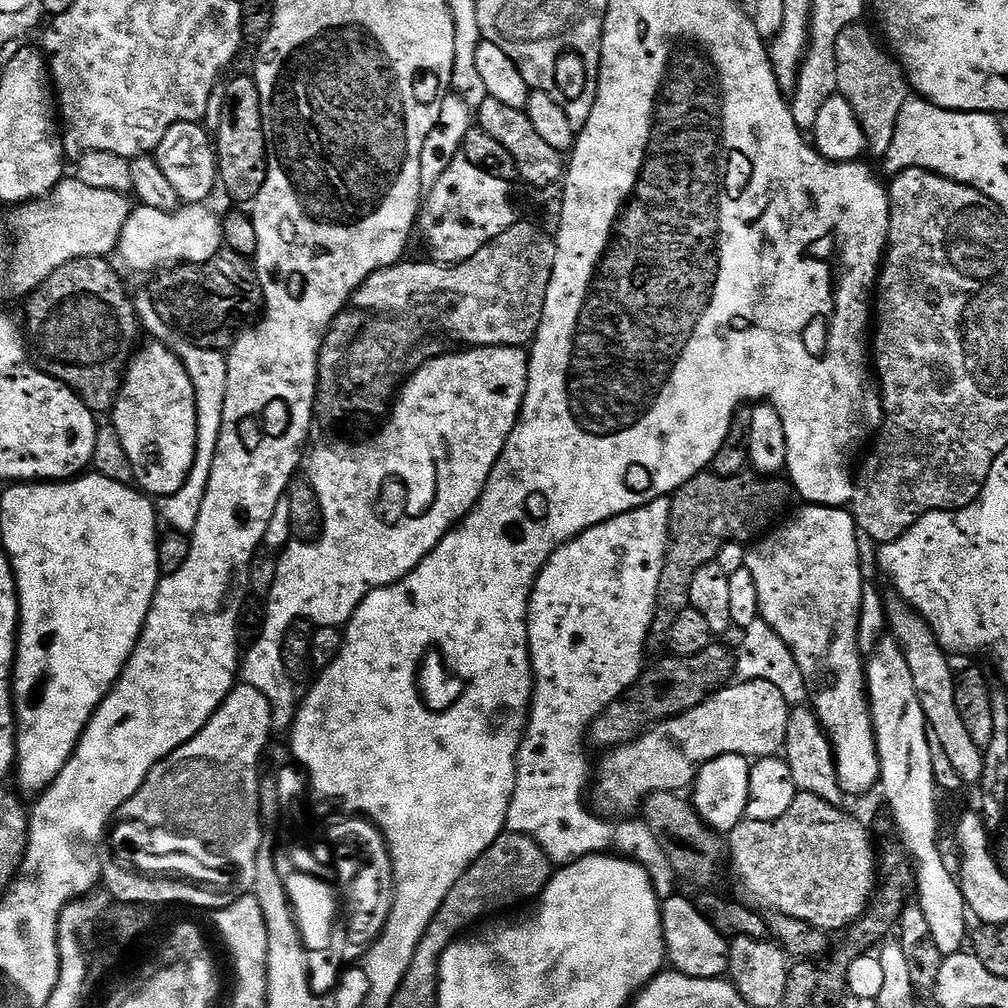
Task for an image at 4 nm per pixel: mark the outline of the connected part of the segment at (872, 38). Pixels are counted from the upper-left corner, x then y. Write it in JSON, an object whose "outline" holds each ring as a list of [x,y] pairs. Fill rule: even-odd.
{"outline":[[[857,22],[838,34],[838,92],[850,102],[864,130],[864,137],[868,140],[867,151],[883,158],[888,155],[890,142],[894,142],[894,130],[904,105],[910,99],[910,85],[899,59],[866,25]]]}

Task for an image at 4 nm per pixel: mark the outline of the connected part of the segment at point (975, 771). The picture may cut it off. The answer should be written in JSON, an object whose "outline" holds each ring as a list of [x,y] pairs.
{"outline":[[[889,595],[886,600],[886,624],[891,635],[900,644],[901,650],[906,654],[906,662],[910,662],[910,674],[914,674],[914,690],[918,690],[918,698],[922,702],[924,717],[928,720],[928,727],[933,728],[938,734],[942,747],[946,750],[949,764],[952,771],[963,781],[965,785],[979,785],[983,778],[984,752],[976,745],[974,738],[970,738],[969,731],[966,730],[966,722],[962,722],[962,714],[958,714],[958,702],[956,701],[957,673],[952,673],[952,664],[949,653],[938,642],[934,630],[928,625],[927,620],[920,617],[916,609],[911,608],[907,601],[899,595]]]}

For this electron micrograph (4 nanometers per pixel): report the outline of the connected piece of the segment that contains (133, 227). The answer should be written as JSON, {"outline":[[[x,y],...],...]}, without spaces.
{"outline":[[[189,204],[177,208],[175,212],[163,212],[143,206],[135,207],[122,230],[122,238],[118,249],[121,256],[136,272],[159,273],[169,266],[178,264],[205,264],[208,260],[215,260],[221,255],[220,248],[225,247],[224,226],[221,217],[215,216],[204,204]]]}

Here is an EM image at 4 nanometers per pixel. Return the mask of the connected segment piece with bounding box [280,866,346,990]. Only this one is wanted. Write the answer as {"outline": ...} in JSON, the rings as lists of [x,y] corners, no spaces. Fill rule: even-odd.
{"outline":[[[292,868],[286,876],[280,876],[280,886],[290,888],[290,894],[286,900],[294,906],[292,914],[294,920],[298,920],[298,926],[302,928],[304,936],[298,938],[300,943],[300,953],[304,958],[304,979],[308,988],[316,988],[324,978],[334,986],[336,980],[328,974],[328,938],[326,934],[330,932],[330,922],[334,918],[334,898],[338,892],[346,886],[346,882],[335,880],[334,878],[324,878],[319,870],[308,870],[306,868]]]}

